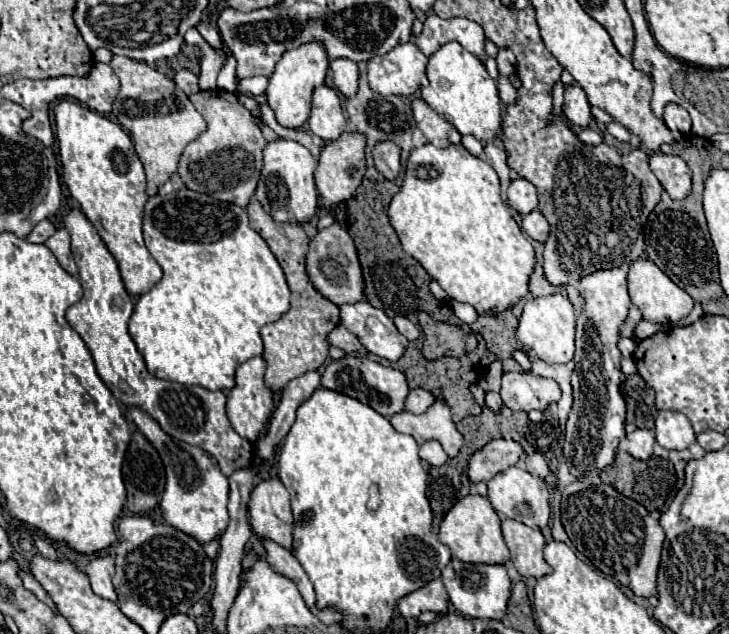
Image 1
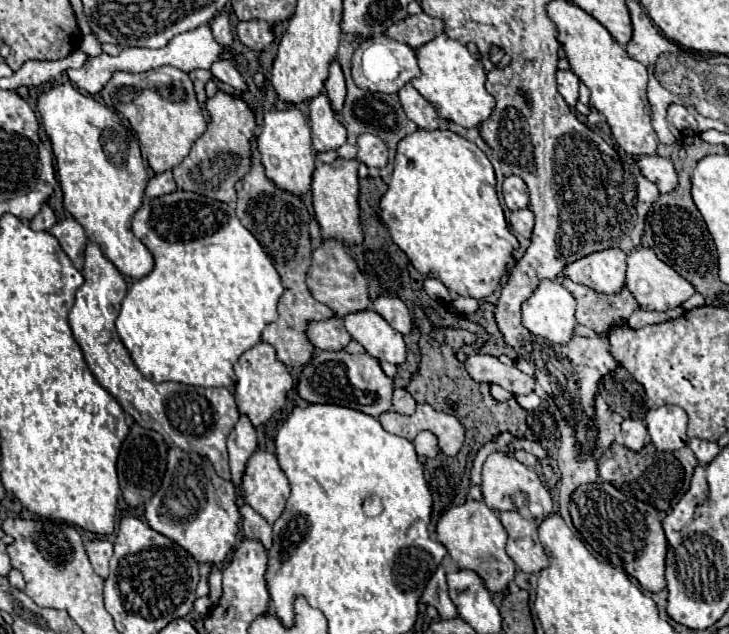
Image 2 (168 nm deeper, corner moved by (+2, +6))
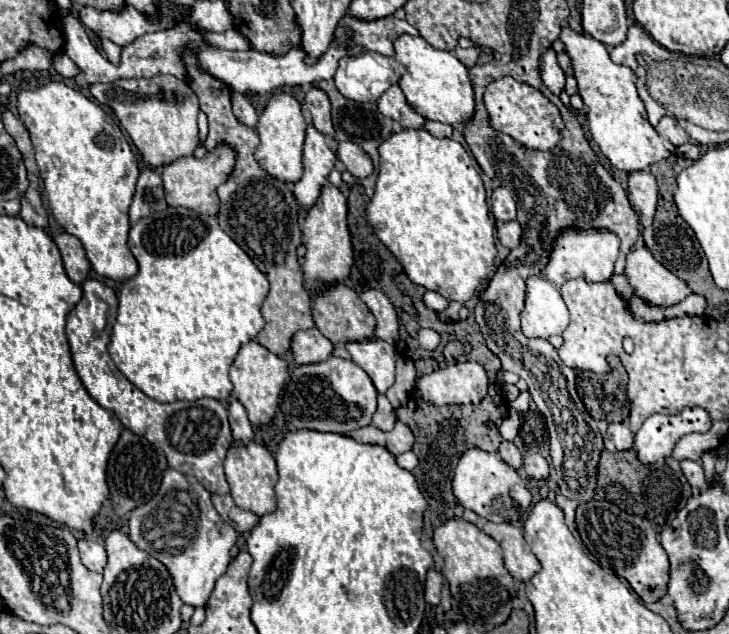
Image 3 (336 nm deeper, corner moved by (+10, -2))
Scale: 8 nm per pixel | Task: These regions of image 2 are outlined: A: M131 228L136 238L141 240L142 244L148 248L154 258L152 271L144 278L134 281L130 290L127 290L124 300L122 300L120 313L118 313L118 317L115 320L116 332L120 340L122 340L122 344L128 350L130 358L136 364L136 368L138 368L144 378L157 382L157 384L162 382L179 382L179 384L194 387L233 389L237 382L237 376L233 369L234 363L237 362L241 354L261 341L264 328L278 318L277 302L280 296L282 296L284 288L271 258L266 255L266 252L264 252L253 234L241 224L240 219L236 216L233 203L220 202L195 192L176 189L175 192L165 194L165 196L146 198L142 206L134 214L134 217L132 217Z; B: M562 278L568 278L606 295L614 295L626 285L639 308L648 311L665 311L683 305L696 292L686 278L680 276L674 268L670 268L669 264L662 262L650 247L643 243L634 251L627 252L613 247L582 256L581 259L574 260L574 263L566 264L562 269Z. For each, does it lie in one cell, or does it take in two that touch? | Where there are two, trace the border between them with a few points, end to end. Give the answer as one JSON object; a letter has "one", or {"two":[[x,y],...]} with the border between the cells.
{"A":"one","B":{"two":[[628,252],[625,260],[625,284]]}}

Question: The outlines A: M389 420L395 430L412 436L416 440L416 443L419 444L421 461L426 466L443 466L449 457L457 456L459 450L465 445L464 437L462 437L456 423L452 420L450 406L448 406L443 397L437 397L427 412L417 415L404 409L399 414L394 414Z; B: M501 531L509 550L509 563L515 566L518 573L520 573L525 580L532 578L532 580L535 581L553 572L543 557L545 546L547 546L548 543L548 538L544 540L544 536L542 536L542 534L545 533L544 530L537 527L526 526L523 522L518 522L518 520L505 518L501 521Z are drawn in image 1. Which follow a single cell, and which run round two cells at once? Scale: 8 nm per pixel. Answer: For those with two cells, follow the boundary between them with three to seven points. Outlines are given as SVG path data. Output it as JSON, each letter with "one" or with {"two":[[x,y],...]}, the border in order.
{"A":{"two":[[419,445],[424,441],[434,440],[449,456]]},"B":"one"}

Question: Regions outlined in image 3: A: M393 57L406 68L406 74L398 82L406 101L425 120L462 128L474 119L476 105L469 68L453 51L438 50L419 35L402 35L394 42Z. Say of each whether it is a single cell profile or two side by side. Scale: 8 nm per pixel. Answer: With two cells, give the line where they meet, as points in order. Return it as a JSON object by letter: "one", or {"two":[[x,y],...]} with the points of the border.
{"A":"one"}

